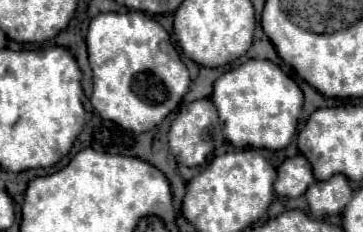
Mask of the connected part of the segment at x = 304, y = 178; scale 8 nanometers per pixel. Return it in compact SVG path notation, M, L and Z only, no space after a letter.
M296 154L294 158L286 158L278 166L278 180L274 184L274 190L278 196L296 198L302 196L312 182L314 174L310 162L302 154Z

